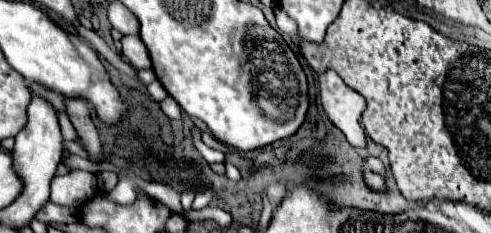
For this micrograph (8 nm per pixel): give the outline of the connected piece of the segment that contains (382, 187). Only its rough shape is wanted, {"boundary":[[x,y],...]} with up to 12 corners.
{"boundary":[[364,171],[364,183],[376,193],[386,191],[382,175]]}

